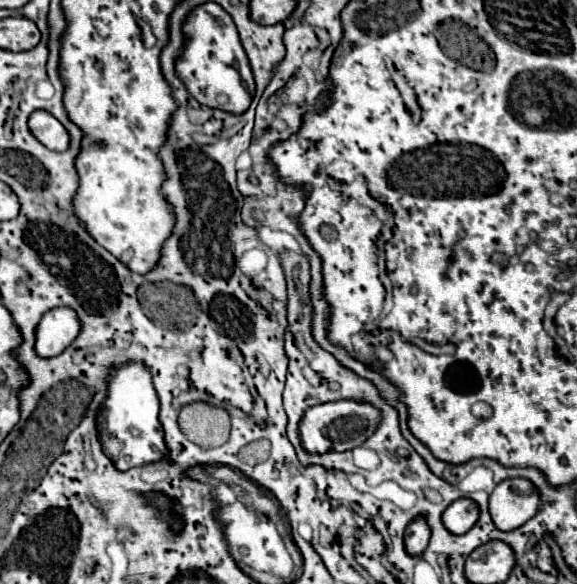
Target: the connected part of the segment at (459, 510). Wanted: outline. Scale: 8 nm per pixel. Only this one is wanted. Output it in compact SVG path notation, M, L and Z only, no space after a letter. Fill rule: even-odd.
M457 499L445 509L443 523L455 535L463 535L469 531L479 519L479 505L473 499Z

